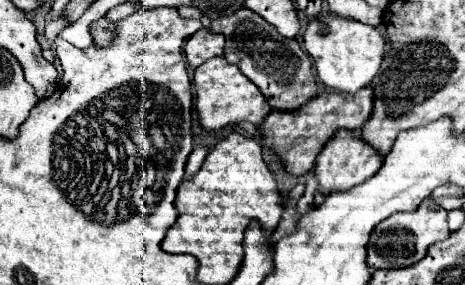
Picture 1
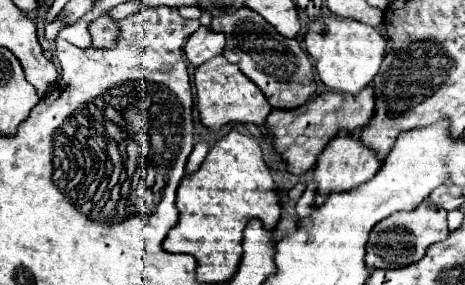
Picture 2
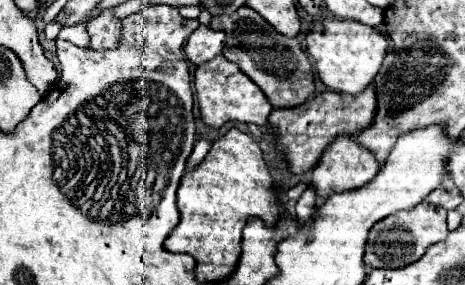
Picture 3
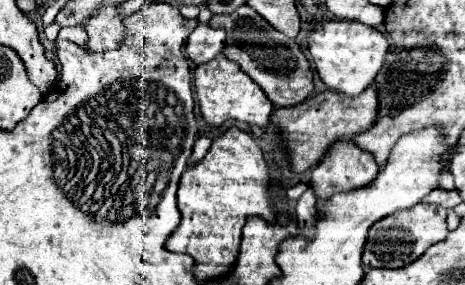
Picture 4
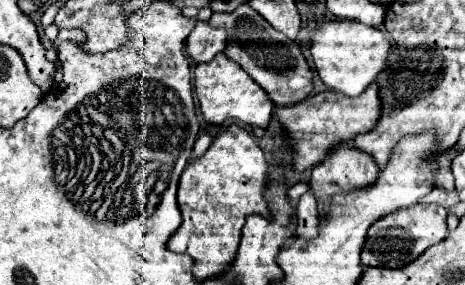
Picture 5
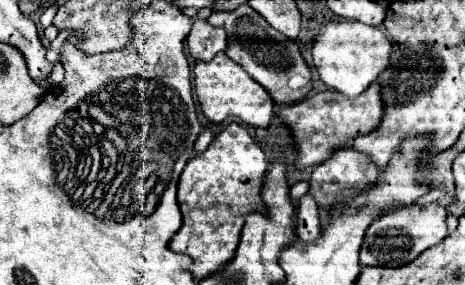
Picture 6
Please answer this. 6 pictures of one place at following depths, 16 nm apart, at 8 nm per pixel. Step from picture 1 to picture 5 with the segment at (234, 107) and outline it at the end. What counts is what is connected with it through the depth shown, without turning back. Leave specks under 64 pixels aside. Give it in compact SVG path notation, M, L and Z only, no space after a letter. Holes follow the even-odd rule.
M222 52L216 54L216 58L210 62L196 64L194 86L200 110L210 124L222 124L226 118L236 118L244 124L266 128L274 114L272 100L268 98L264 88L260 88L260 84L256 84L236 62L228 60L228 56L224 56Z

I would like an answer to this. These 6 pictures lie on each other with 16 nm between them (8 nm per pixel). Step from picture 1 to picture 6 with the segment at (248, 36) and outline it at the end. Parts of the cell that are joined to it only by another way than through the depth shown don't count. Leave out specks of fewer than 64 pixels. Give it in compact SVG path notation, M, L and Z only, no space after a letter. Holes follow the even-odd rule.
M242 4L236 10L214 10L208 18L212 26L224 26L228 34L228 48L226 54L238 62L256 82L260 82L268 92L274 96L278 104L292 104L302 100L310 90L310 70L300 56L300 50L294 40L288 40L286 36L280 36L274 28L268 28L268 22L252 10L248 4Z

